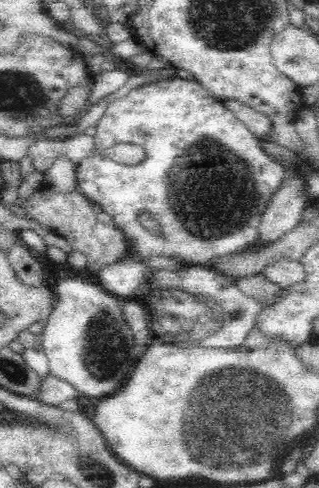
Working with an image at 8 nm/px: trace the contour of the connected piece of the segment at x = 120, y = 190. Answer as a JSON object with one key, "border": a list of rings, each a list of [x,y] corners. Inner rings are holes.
{"border":[[[178,76],[172,80],[138,86],[130,90],[128,96],[110,102],[102,118],[96,122],[94,146],[96,152],[76,164],[78,190],[114,218],[112,224],[124,232],[130,248],[130,254],[126,258],[98,270],[94,274],[98,278],[94,280],[100,284],[102,290],[122,300],[138,294],[142,288],[140,284],[150,284],[146,276],[152,268],[142,266],[142,258],[168,256],[186,266],[204,266],[204,262],[216,256],[226,256],[256,246],[260,236],[260,222],[264,218],[268,202],[288,178],[286,166],[278,164],[270,154],[266,154],[260,138],[252,134],[252,130],[248,130],[236,118],[236,114],[224,106],[222,100],[208,94],[208,90],[196,80],[182,80]],[[120,142],[142,146],[146,152],[144,160],[136,166],[126,166],[104,156],[106,148]],[[138,210],[148,212],[160,224],[160,236],[144,230],[136,216]]]}

